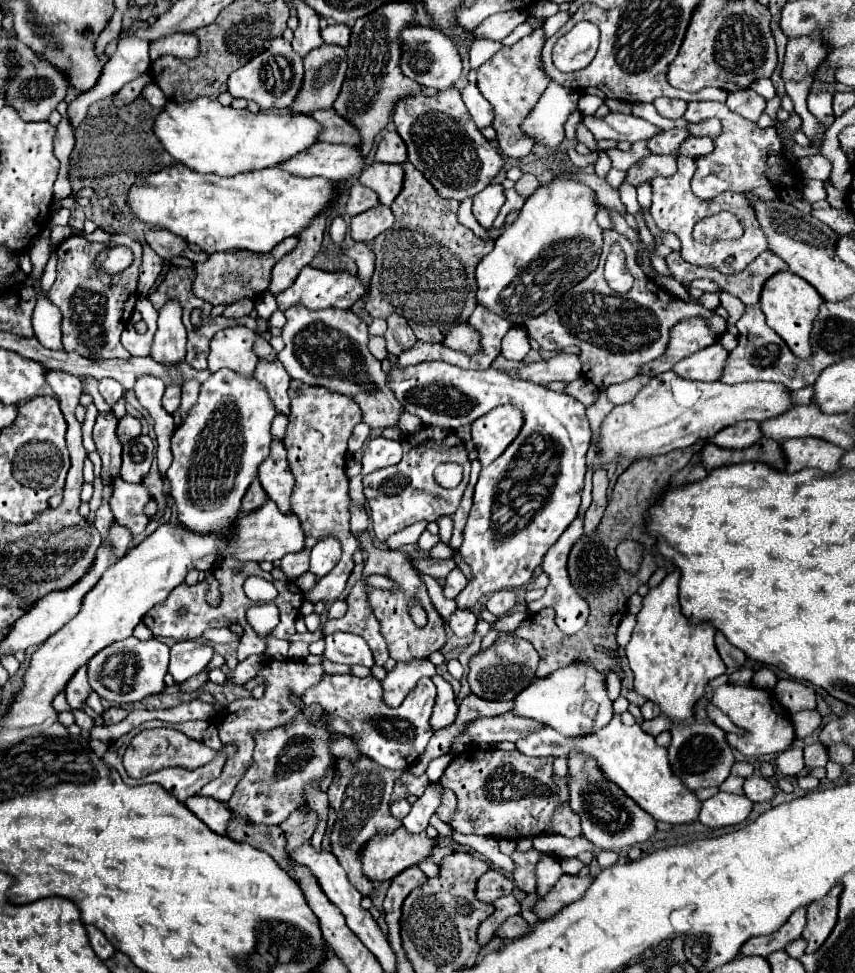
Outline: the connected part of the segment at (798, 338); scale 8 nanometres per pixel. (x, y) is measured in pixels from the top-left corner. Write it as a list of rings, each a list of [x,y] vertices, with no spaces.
[[[782,271],[782,273],[776,273],[774,277],[770,277],[770,281],[766,281],[766,285],[762,289],[762,297],[760,297],[760,307],[766,315],[766,323],[786,341],[790,351],[802,359],[810,357],[810,353],[812,353],[810,331],[812,331],[812,321],[816,319],[820,305],[822,305],[822,299],[818,297],[818,291],[808,281],[802,281],[798,275],[794,275],[790,271]]]

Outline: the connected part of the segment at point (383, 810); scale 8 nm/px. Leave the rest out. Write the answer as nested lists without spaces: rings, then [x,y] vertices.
[[[360,753],[356,761],[350,761],[348,757],[336,759],[334,779],[328,787],[328,805],[336,811],[336,821],[330,833],[330,847],[340,865],[346,869],[350,883],[362,893],[362,897],[370,897],[374,891],[374,883],[362,873],[362,849],[374,835],[390,835],[402,825],[398,819],[392,819],[388,811],[394,781],[400,777],[402,773],[384,769],[364,753]]]

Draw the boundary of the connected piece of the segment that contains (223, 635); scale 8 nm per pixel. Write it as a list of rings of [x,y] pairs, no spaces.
[[[222,627],[222,629],[206,629],[202,633],[202,637],[210,643],[230,643],[230,641],[238,641],[240,637],[236,637],[228,627]]]

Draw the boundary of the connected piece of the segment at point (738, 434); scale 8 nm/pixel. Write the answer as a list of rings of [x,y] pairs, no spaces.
[[[740,421],[738,425],[722,429],[722,433],[716,433],[712,437],[712,443],[718,447],[728,449],[744,449],[754,445],[762,437],[762,429],[758,421]]]

